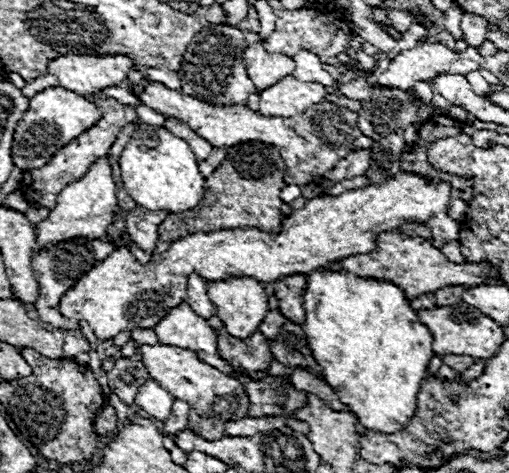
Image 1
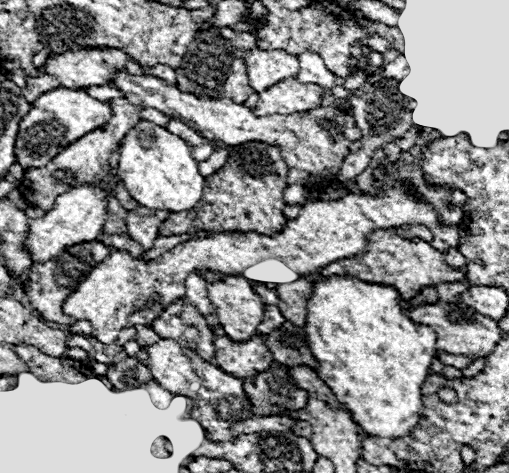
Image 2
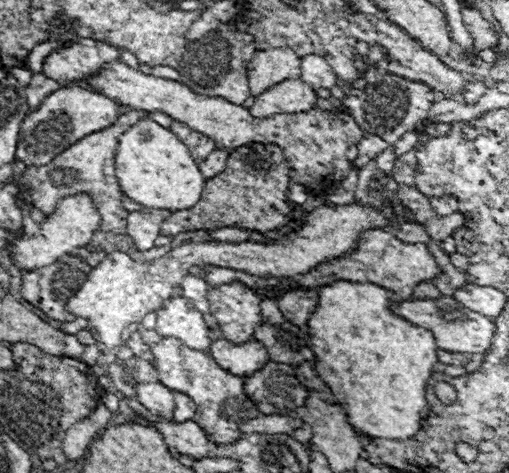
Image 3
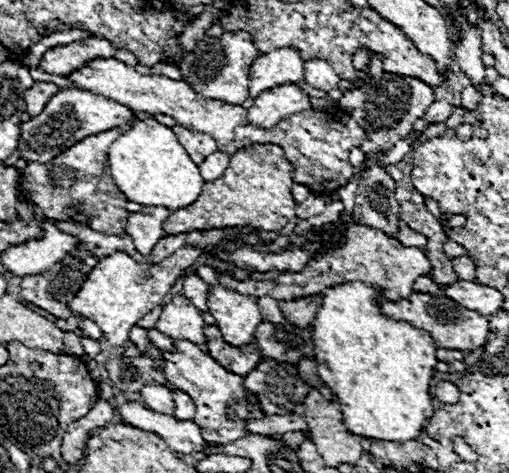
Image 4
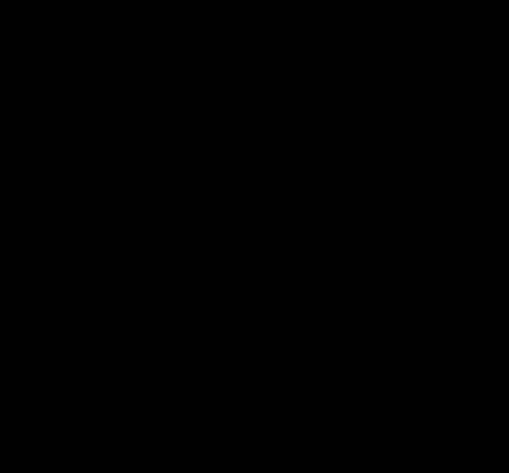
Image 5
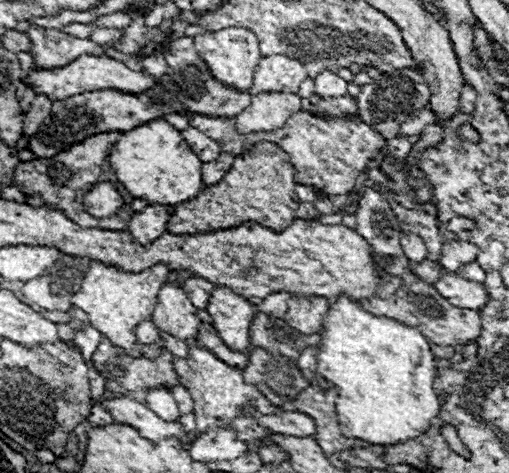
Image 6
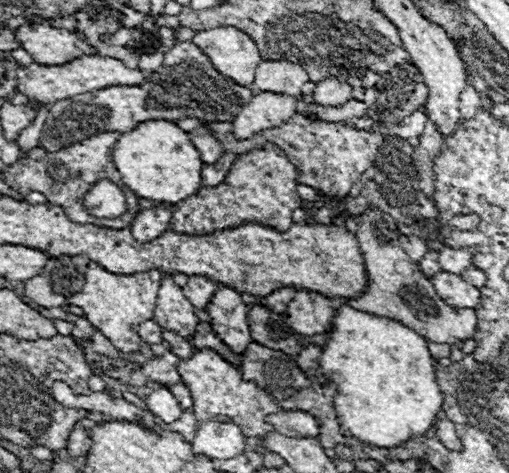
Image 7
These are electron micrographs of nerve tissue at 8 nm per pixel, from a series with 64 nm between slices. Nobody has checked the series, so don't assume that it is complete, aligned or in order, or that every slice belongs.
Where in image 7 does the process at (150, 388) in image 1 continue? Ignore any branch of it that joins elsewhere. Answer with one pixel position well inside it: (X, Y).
(162, 402)

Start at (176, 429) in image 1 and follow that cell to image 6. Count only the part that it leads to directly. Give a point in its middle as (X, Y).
(185, 402)

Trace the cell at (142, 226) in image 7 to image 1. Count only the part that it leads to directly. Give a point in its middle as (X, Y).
(141, 226)

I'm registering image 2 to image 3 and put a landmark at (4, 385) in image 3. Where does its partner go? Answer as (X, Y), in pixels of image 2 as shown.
(4, 385)

